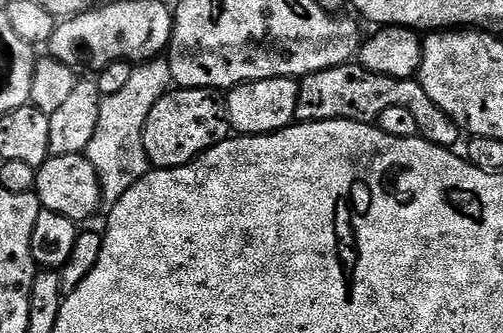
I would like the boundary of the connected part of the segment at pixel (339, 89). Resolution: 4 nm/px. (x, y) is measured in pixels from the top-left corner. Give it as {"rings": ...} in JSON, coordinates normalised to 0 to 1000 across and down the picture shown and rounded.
{"rings":[[[692,189],[654,201],[646,213],[618,219],[612,231],[594,243],[590,273],[590,333],[586,363],[726,363],[751,366],[757,333],[771,321],[805,321],[815,333],[821,357],[829,357],[833,408],[869,441],[885,441],[893,450],[907,444],[917,390],[853,285],[845,285],[845,261],[831,240],[807,231],[789,237],[773,225],[750,225],[742,213],[722,204],[712,189]]]}

